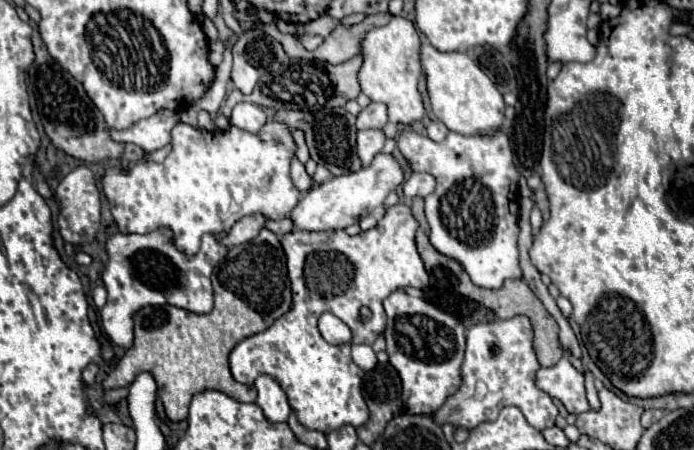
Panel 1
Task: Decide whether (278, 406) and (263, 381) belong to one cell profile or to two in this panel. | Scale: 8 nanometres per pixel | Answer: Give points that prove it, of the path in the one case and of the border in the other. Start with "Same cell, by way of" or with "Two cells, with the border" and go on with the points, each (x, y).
Same cell, by way of (274, 407), (273, 388)

